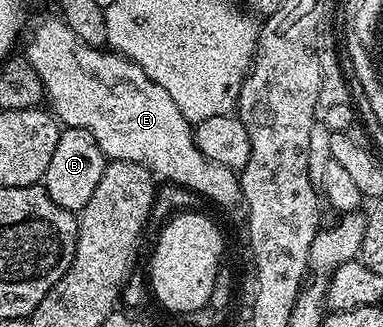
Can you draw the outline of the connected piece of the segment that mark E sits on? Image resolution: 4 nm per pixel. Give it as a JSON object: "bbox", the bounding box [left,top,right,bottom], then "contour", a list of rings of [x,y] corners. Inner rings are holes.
{"bbox":[24,17,239,207],"contour":[[[58,17],[44,20],[31,33],[24,58],[40,73],[49,110],[59,124],[92,133],[107,160],[138,163],[159,180],[186,187],[203,200],[211,199],[226,207],[239,202],[235,168],[220,165],[200,153],[192,125],[176,109],[176,101],[131,59],[113,49],[84,45]]]}

